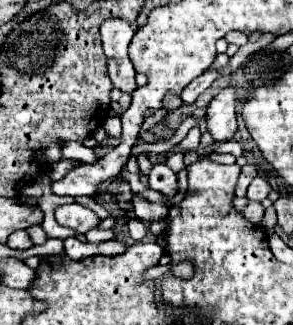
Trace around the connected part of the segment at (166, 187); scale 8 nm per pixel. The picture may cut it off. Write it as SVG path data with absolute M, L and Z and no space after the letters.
M155 165L149 173L149 187L167 197L173 197L179 191L177 175L167 165Z

